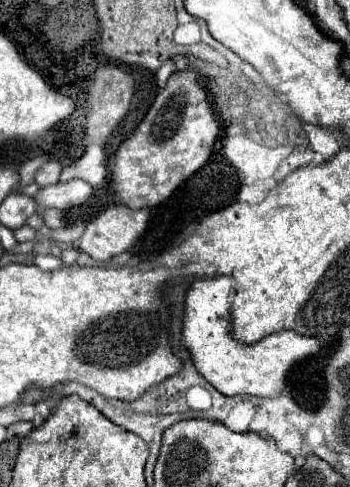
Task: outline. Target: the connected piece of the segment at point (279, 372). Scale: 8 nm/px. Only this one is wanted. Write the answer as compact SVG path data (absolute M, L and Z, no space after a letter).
M230 275L194 279L184 297L182 343L192 357L196 371L212 383L222 395L254 395L276 397L286 387L286 375L296 361L322 351L324 341L318 337L296 335L294 331L272 333L256 343L240 343L232 337L230 305L232 305L234 279Z

